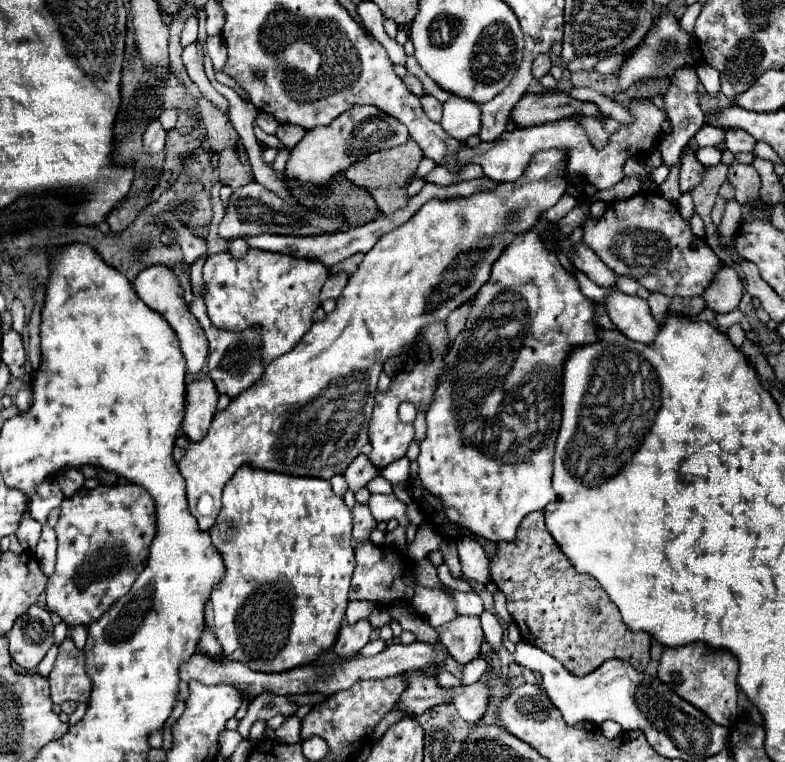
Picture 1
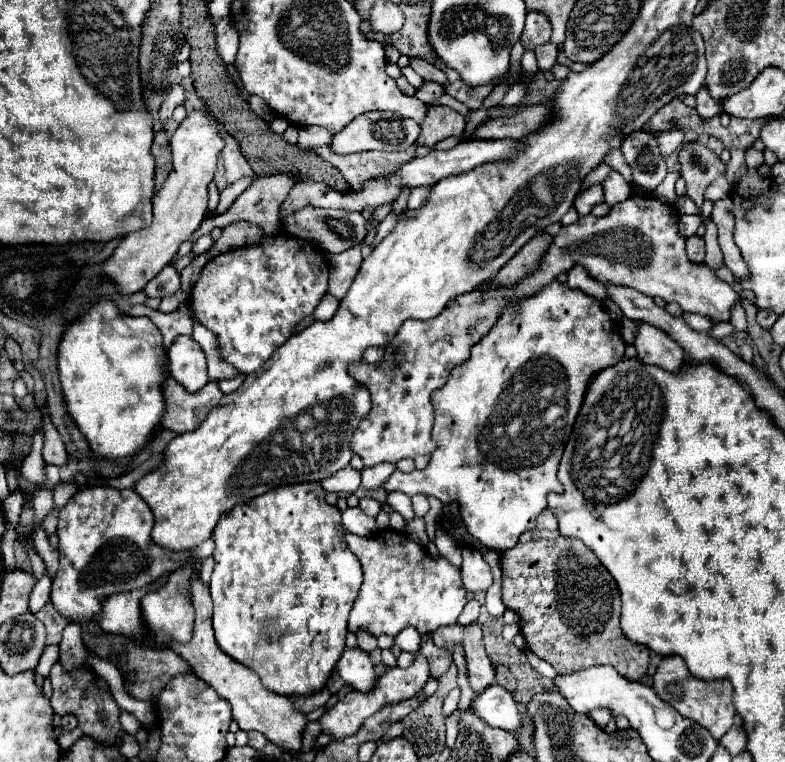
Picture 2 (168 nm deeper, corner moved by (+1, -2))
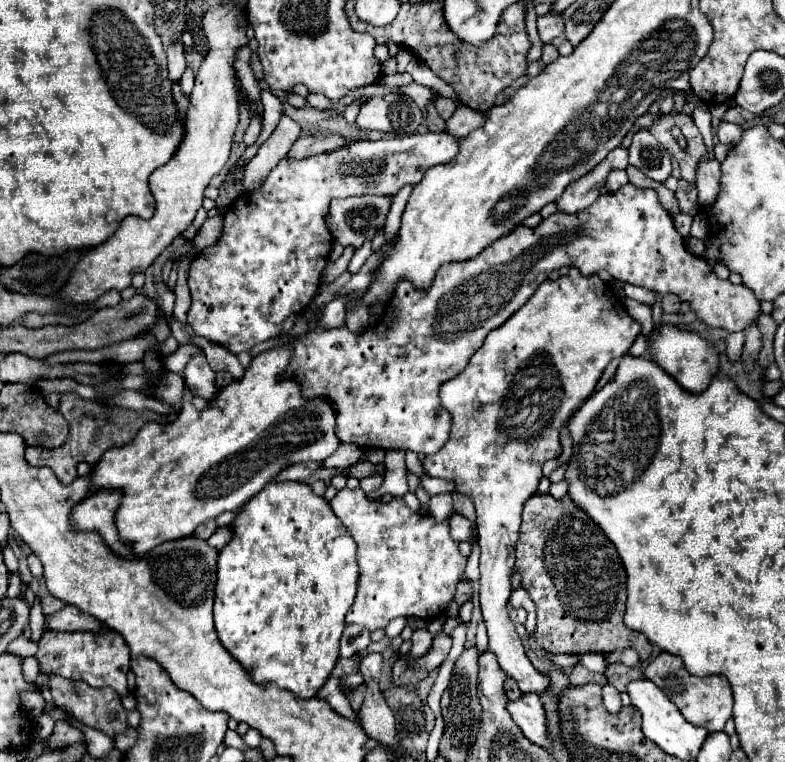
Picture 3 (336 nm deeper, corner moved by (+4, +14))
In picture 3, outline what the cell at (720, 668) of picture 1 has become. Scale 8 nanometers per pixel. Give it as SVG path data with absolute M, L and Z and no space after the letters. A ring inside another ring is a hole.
M662 652L658 654L644 670L644 676L652 680L684 714L684 718L696 726L706 728L708 732L724 730L726 720L732 716L732 690L724 676L706 676L698 678L688 674L680 656Z

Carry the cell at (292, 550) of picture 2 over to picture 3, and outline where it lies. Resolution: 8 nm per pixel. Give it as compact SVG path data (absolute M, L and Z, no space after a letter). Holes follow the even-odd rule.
M300 482L266 484L248 504L244 504L240 508L240 514L232 526L234 526L234 536L232 536L230 544L226 544L220 550L220 556L218 556L218 582L216 582L216 598L214 598L214 624L216 624L218 638L220 638L222 646L244 666L244 670L252 676L252 680L256 684L264 686L268 682L274 682L274 684L278 684L278 688L288 690L304 700L314 698L318 694L318 690L324 686L324 682L328 680L332 668L336 666L338 642L340 642L342 630L346 626L344 616L350 610L354 596L356 596L356 582L358 582L356 542L352 540L352 536L348 536L348 530L340 524L340 520L336 520L336 514L332 512L330 504L322 496L316 496L308 484L300 484Z

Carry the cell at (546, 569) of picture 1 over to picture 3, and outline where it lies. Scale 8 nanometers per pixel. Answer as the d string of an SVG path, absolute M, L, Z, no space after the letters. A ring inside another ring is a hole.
M534 494L526 500L522 512L514 572L522 570L522 588L536 604L536 642L550 654L610 654L634 648L646 662L652 644L624 624L626 570L616 546L582 508L568 512L566 506L576 504L568 496L554 500L550 494Z

